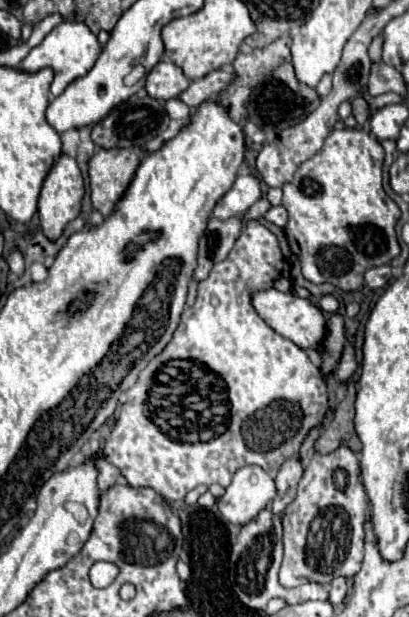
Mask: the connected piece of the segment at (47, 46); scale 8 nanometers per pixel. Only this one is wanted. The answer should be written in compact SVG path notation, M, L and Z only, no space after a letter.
M62 22L52 32L46 34L42 44L30 50L30 54L22 60L20 68L26 72L36 72L40 68L52 68L54 80L52 80L52 94L58 96L72 80L84 76L96 62L102 46L96 38L96 34L90 32L90 28L84 22Z

